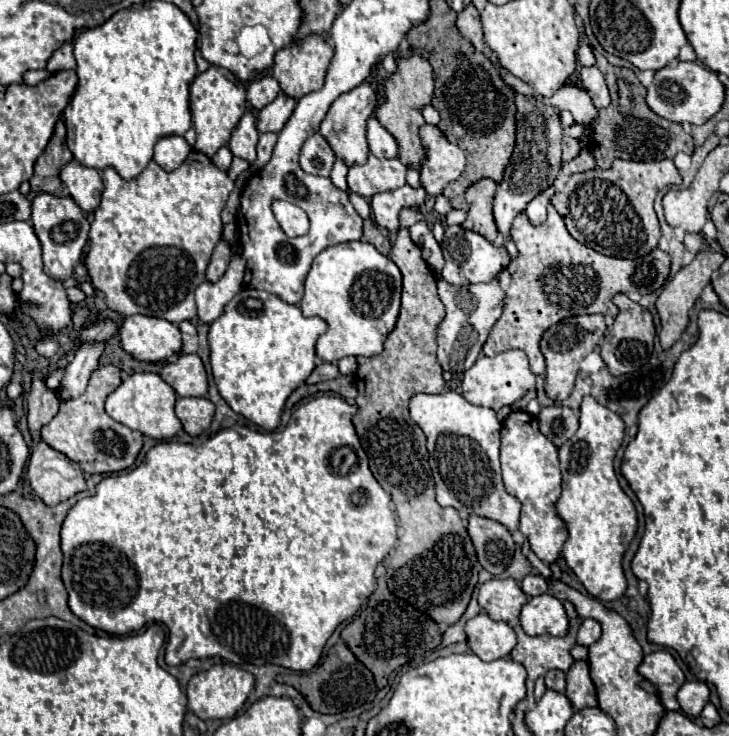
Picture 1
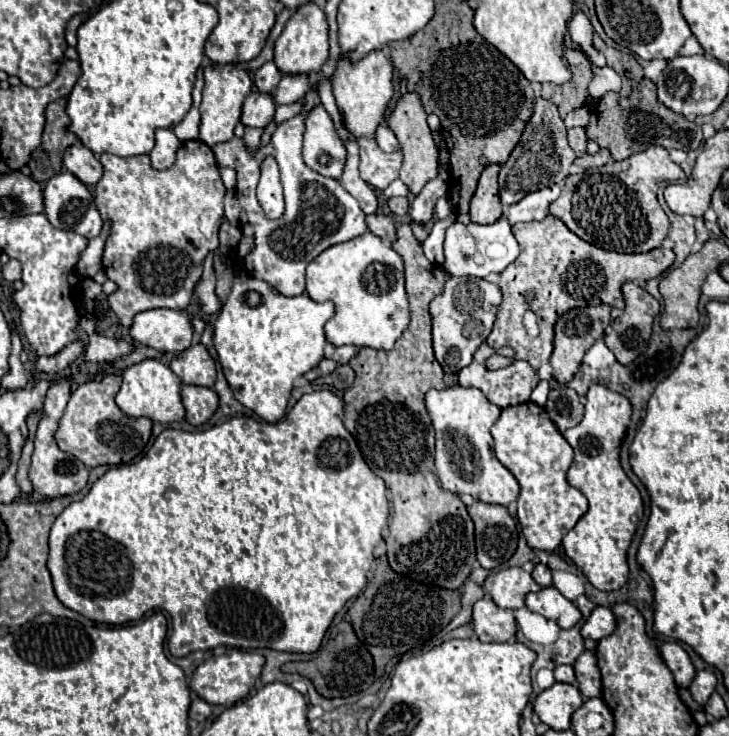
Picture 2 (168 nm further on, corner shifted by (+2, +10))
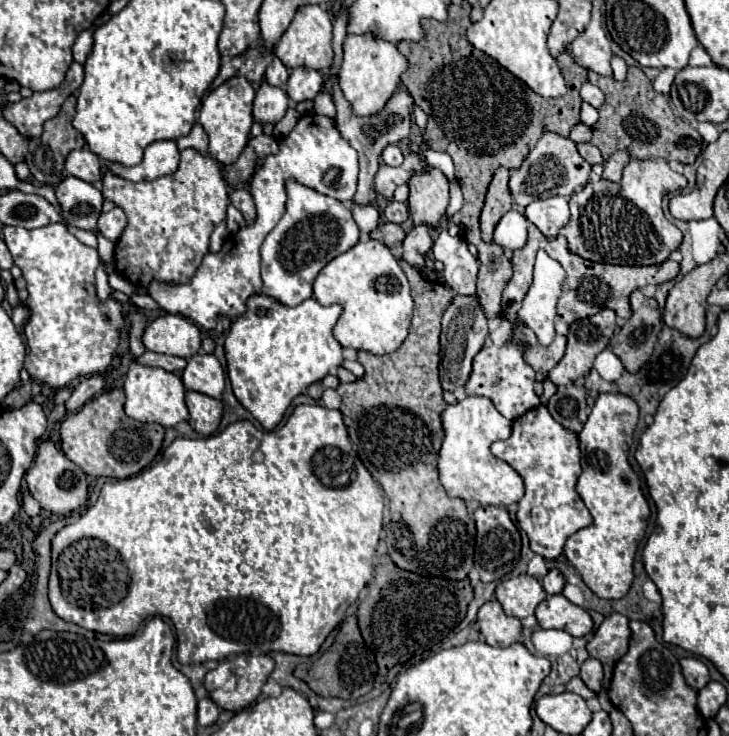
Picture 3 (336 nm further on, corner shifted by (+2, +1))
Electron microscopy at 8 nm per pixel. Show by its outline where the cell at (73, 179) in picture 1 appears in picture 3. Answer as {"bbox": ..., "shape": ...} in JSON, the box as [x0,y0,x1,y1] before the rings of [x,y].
{"bbox":[66,147,102,185],"shape":[[[88,147],[74,149],[66,157],[66,171],[68,175],[74,175],[82,181],[98,185],[102,179],[102,169],[100,169],[100,157],[92,153]]]}

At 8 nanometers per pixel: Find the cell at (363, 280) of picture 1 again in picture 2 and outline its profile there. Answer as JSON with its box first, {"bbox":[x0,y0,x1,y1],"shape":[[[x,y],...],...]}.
{"bbox":[306,232,408,350],"shape":[[[364,232],[342,244],[326,248],[318,258],[314,258],[306,268],[306,294],[314,302],[330,300],[334,304],[334,316],[326,322],[326,340],[334,346],[368,346],[374,350],[392,350],[394,342],[408,324],[408,300],[404,292],[404,266],[400,254],[392,246],[384,244],[376,234]]]}

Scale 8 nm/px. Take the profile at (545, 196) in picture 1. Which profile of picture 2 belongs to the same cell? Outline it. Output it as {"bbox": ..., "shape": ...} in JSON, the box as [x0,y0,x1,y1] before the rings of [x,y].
{"bbox":[506,184,560,224],"shape":[[[556,184],[542,188],[538,192],[532,192],[526,198],[522,198],[522,202],[516,202],[514,206],[510,206],[506,218],[510,224],[542,220],[548,214],[550,202],[554,202],[558,196],[560,196],[560,188]]]}

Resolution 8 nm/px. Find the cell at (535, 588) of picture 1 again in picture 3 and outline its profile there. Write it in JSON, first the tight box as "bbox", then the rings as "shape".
{"bbox":[542,569,564,595],"shape":[[[550,569],[548,575],[542,579],[542,587],[548,595],[556,595],[556,593],[562,593],[564,589],[564,575],[558,571],[558,569]]]}

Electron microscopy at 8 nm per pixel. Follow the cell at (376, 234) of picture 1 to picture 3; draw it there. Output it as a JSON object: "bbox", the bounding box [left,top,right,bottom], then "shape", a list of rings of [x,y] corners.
{"bbox":[370,223,406,249],"shape":[[[384,223],[380,225],[376,231],[370,233],[372,239],[376,241],[382,241],[384,245],[388,245],[390,249],[396,249],[402,245],[404,237],[406,237],[406,231],[402,229],[402,225],[396,225],[396,223]]]}

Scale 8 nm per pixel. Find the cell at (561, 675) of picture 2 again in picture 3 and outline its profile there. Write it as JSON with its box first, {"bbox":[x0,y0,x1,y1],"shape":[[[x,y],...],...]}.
{"bbox":[566,677,596,699],"shape":[[[574,677],[574,679],[566,685],[566,689],[568,689],[568,691],[572,691],[572,693],[582,695],[584,699],[592,699],[592,697],[596,697],[596,693],[594,693],[594,691],[590,691],[590,689],[584,685],[584,681],[582,681],[580,677]]]}

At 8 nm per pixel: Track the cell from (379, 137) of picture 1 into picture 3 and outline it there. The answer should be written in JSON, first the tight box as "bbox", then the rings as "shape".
{"bbox":[382,145,404,167],"shape":[[[390,145],[390,147],[384,149],[382,159],[384,159],[386,165],[390,165],[390,167],[398,167],[398,165],[404,161],[404,155],[402,155],[402,149],[400,149],[398,145]]]}

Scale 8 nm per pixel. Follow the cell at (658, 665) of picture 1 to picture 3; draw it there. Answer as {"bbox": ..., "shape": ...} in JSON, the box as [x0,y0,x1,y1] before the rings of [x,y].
{"bbox":[680,657,710,691],"shape":[[[686,657],[686,659],[680,659],[680,665],[682,665],[682,673],[684,673],[684,679],[686,683],[700,691],[704,689],[708,683],[710,683],[710,673],[708,673],[708,667],[696,659],[696,657]]]}

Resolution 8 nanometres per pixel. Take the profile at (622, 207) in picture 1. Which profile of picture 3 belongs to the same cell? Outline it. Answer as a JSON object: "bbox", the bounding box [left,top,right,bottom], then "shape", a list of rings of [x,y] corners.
{"bbox":[562,159,688,265],"shape":[[[632,159],[620,183],[600,179],[588,183],[570,197],[570,227],[562,231],[568,249],[582,259],[612,265],[660,265],[682,243],[682,231],[672,225],[662,213],[666,193],[682,191],[688,185],[686,177],[672,171],[666,161]]]}

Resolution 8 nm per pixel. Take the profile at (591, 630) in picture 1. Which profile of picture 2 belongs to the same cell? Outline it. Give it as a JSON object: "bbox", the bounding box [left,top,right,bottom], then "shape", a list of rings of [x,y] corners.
{"bbox":[580,606,616,640],"shape":[[[596,606],[592,610],[592,614],[588,616],[588,620],[584,622],[580,634],[582,634],[582,638],[600,640],[600,638],[612,634],[614,628],[616,628],[616,618],[614,618],[612,610],[606,606]]]}

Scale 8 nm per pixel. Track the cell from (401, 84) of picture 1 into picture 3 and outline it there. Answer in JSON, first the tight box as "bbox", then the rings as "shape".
{"bbox":[408,169,448,229],"shape":[[[438,169],[414,175],[410,179],[408,209],[414,225],[428,225],[430,229],[440,227],[440,221],[448,207],[448,179]]]}

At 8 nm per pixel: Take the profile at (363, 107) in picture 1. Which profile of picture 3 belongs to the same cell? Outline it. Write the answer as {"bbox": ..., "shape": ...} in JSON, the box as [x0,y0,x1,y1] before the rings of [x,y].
{"bbox":[340,33,408,117],"shape":[[[372,33],[346,35],[344,39],[344,63],[340,71],[340,87],[346,99],[352,103],[354,113],[362,117],[382,111],[390,95],[400,85],[400,75],[408,69],[408,59],[398,51],[396,43],[376,39]]]}

